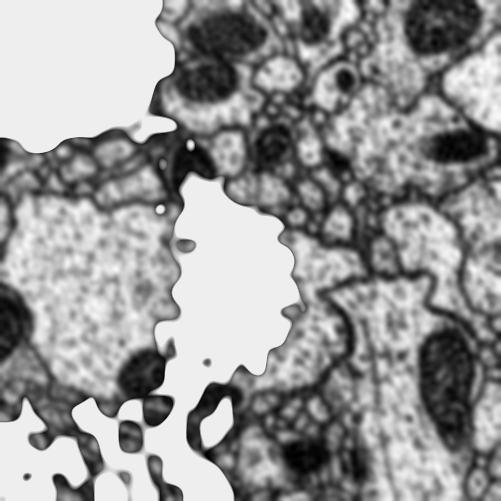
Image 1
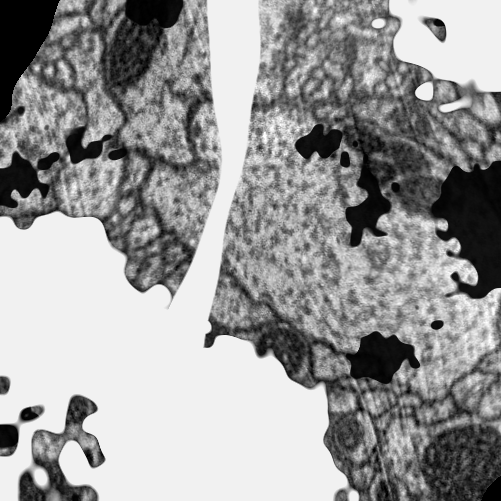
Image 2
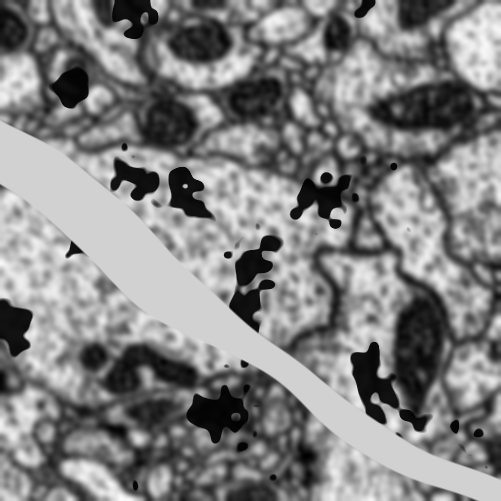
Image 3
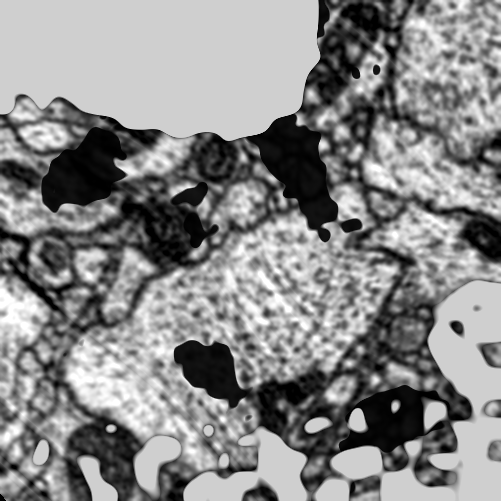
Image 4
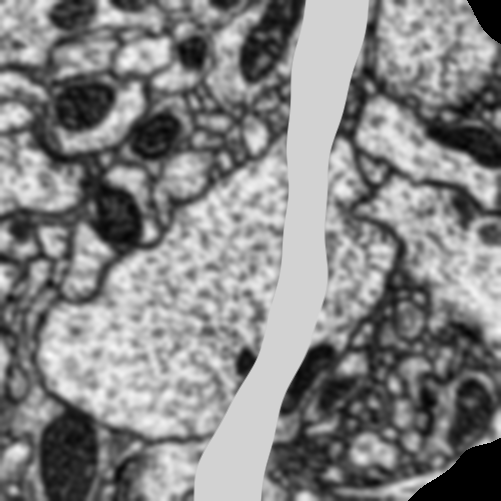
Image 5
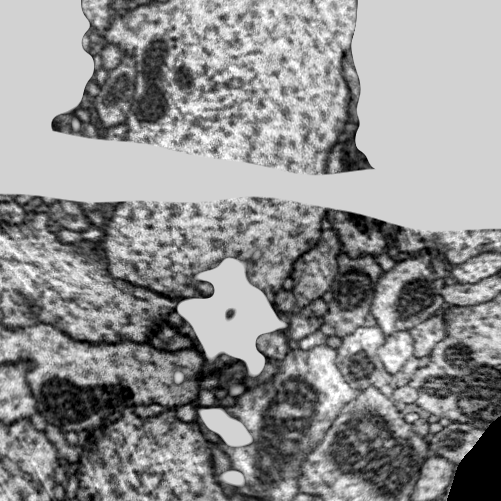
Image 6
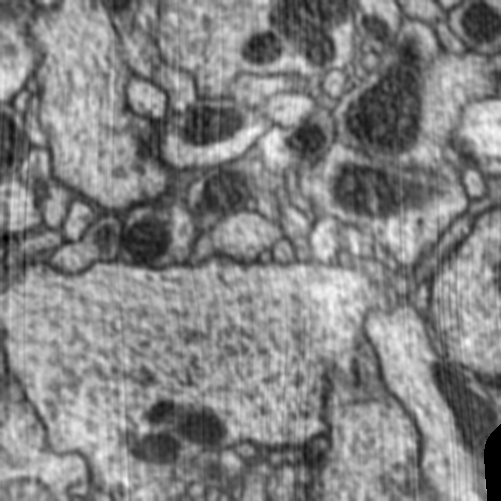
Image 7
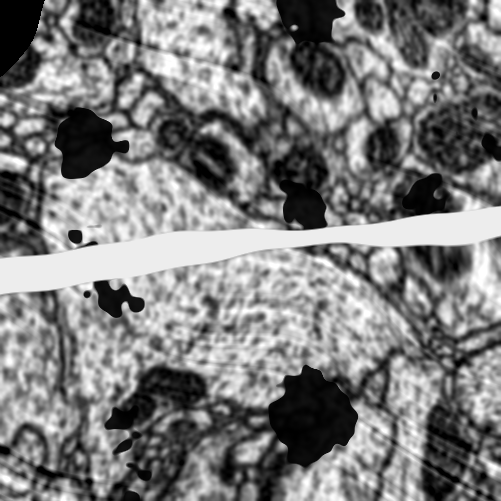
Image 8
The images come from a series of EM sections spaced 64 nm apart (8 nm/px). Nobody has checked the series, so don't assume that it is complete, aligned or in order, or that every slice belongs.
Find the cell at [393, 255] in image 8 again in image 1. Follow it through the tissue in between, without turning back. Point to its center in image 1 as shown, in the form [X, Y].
[339, 227]

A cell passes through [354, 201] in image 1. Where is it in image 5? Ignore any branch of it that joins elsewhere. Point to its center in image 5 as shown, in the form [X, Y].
[272, 100]

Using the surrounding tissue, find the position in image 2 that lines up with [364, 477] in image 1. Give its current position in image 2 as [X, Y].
[296, 10]

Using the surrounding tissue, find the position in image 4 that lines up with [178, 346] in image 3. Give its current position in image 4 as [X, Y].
[292, 366]

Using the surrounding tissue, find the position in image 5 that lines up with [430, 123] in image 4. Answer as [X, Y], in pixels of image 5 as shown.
[400, 95]

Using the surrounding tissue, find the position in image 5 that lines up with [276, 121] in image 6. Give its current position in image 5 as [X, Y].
[192, 290]

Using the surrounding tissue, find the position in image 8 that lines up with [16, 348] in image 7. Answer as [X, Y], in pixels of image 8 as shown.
[50, 218]

